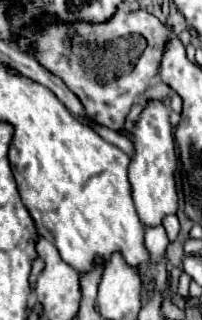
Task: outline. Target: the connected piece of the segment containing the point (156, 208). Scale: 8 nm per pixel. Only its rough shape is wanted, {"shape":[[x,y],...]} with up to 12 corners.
{"shape":[[148,99],[130,179],[146,227],[176,213],[170,109]]}

